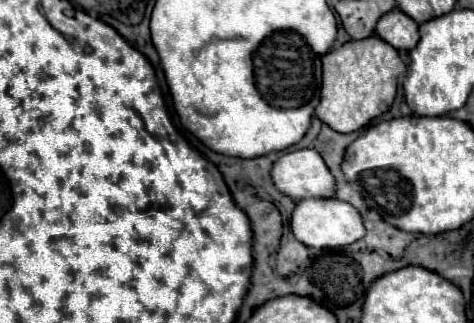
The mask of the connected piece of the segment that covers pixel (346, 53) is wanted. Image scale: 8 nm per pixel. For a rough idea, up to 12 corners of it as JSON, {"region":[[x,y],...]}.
{"region":[[378,36],[322,56],[316,116],[356,132],[384,114],[406,72]]}

